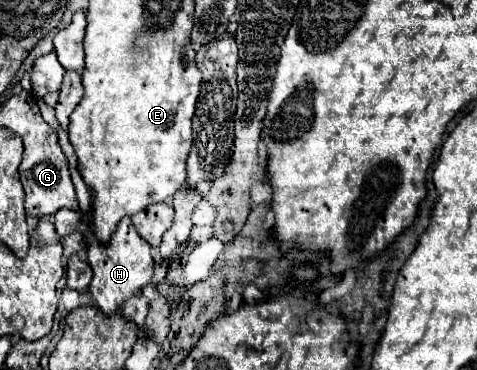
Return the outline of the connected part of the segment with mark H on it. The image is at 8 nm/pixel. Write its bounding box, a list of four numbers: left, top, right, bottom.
[86,218,156,316]

